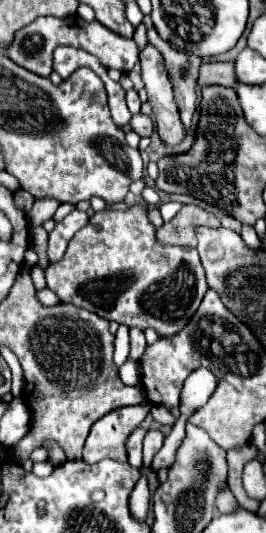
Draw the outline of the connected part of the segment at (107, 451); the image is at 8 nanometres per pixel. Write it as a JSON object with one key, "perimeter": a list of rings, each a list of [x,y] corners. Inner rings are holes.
{"perimeter":[[[137,404],[117,408],[93,424],[89,438],[85,442],[82,460],[95,464],[99,460],[111,458],[125,462],[127,460],[127,438],[149,414],[151,404]]]}

